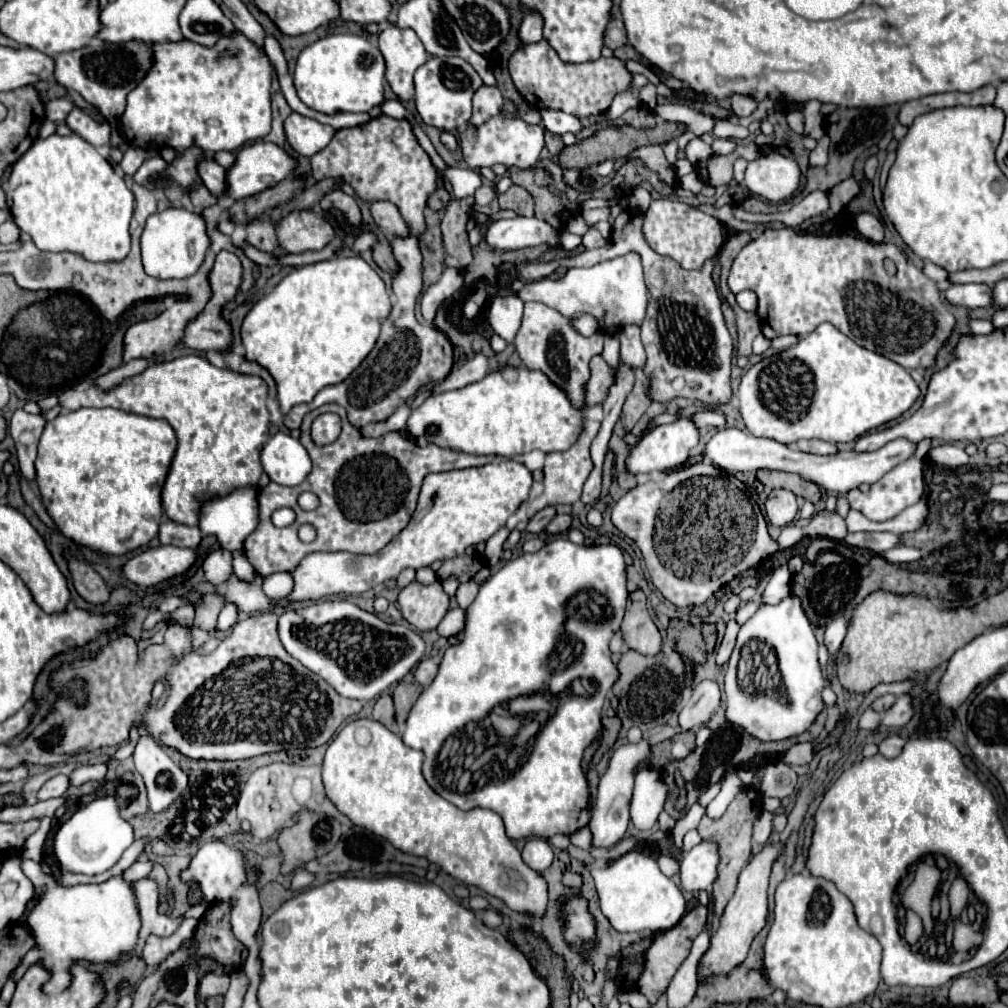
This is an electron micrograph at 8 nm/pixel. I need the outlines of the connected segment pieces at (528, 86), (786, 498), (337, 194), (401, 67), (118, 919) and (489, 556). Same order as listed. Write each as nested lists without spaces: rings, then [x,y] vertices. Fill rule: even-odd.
[[[539,41],[515,51],[509,59],[511,79],[521,97],[535,109],[559,109],[575,117],[605,113],[615,95],[631,89],[633,73],[619,59],[597,59],[593,63],[563,63],[547,41]]]
[[[775,489],[769,493],[769,497],[765,501],[765,509],[767,509],[767,519],[771,521],[771,525],[785,527],[797,515],[795,495],[787,489]]]
[[[331,191],[331,193],[327,193],[323,197],[323,201],[321,201],[321,209],[337,209],[337,211],[341,211],[349,229],[355,229],[355,227],[359,227],[363,223],[361,211],[359,211],[355,199],[349,197],[349,195],[345,195],[343,191]]]
[[[389,25],[379,35],[379,49],[387,63],[387,83],[401,101],[413,99],[413,73],[429,59],[423,43],[411,29]]]
[[[113,877],[101,885],[75,887],[63,887],[53,879],[41,893],[43,897],[39,897],[35,909],[27,913],[27,925],[37,941],[37,947],[27,955],[37,959],[35,963],[45,961],[45,967],[55,971],[55,977],[49,981],[49,991],[63,991],[69,985],[69,967],[73,963],[81,959],[93,963],[119,961],[135,947],[141,919],[133,889],[123,877]]]
[[[501,527],[493,537],[487,539],[487,547],[485,547],[483,555],[485,555],[485,561],[487,561],[489,567],[493,567],[493,565],[501,559],[503,543],[505,543],[507,537],[509,537],[509,529],[507,529],[507,527]]]

